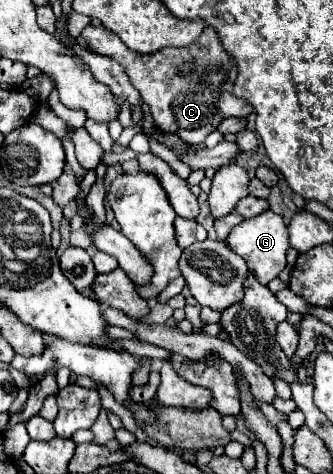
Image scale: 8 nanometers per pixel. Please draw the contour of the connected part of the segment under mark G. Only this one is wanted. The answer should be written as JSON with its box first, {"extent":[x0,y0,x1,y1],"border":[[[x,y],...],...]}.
{"extent":[226,210,290,286],"border":[[[264,210],[262,214],[248,218],[248,220],[240,222],[238,226],[234,226],[226,238],[226,246],[232,252],[240,254],[248,262],[248,270],[256,276],[256,280],[266,286],[270,280],[274,280],[286,268],[286,252],[290,248],[288,228],[280,214],[276,214],[272,210]]]}

